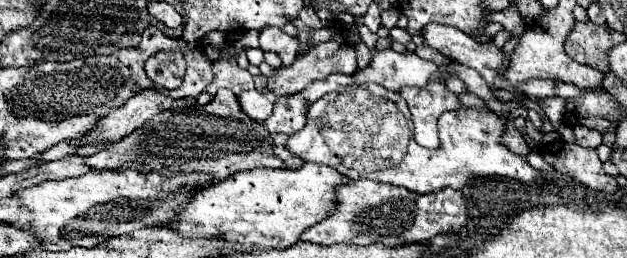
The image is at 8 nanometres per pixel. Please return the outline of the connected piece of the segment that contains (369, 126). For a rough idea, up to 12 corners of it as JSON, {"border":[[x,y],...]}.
{"border":[[381,86],[309,106],[285,148],[349,180],[415,194],[473,176],[535,180],[505,122],[461,108],[439,148]]}

